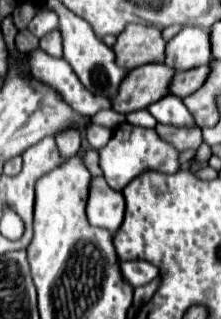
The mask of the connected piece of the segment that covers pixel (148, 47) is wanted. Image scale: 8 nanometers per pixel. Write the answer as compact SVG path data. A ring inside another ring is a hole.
M127 25L125 31L117 37L113 51L115 51L115 63L131 71L147 63L163 63L165 41L157 27Z

